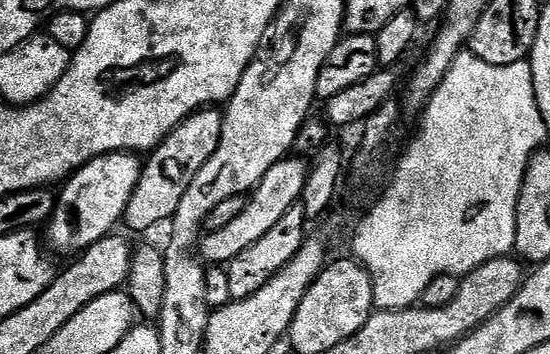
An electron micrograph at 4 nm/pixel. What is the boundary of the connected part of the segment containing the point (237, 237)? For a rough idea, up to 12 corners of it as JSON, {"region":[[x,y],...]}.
{"region":[[309,169],[266,170],[230,226],[208,232],[201,261],[226,266],[301,203]]}

